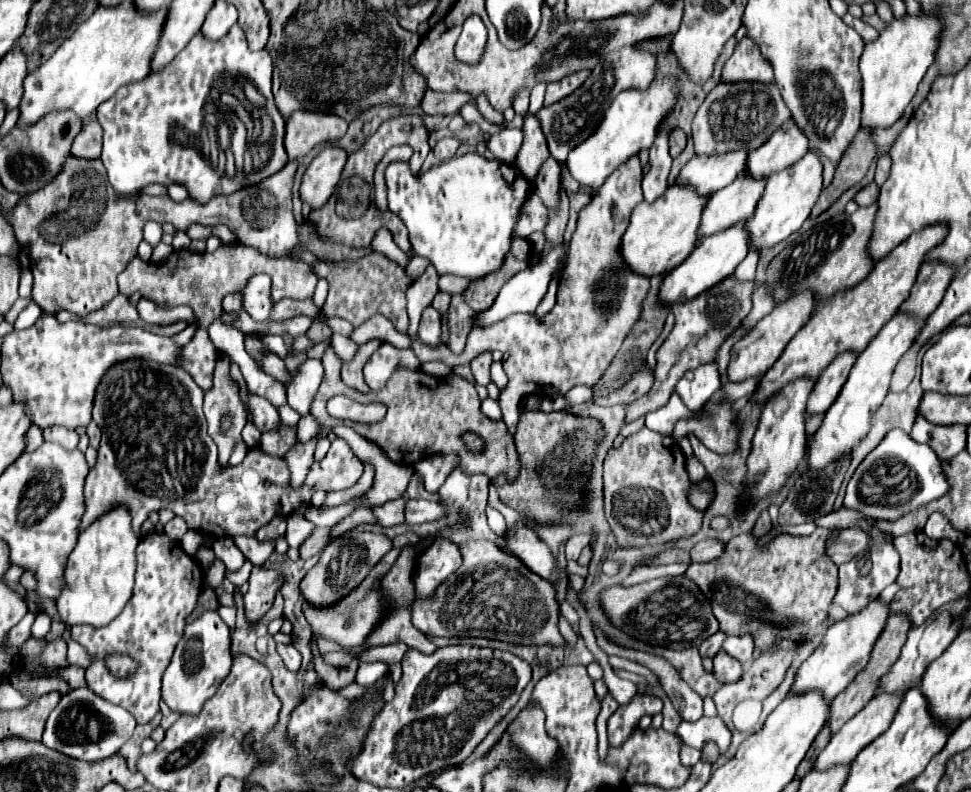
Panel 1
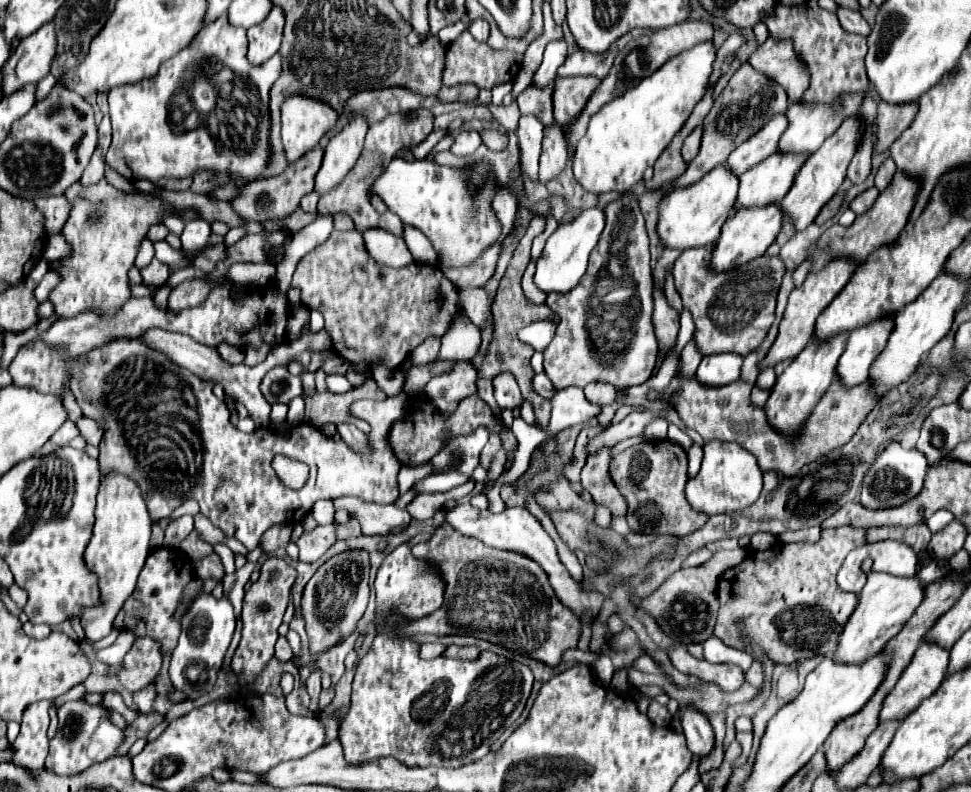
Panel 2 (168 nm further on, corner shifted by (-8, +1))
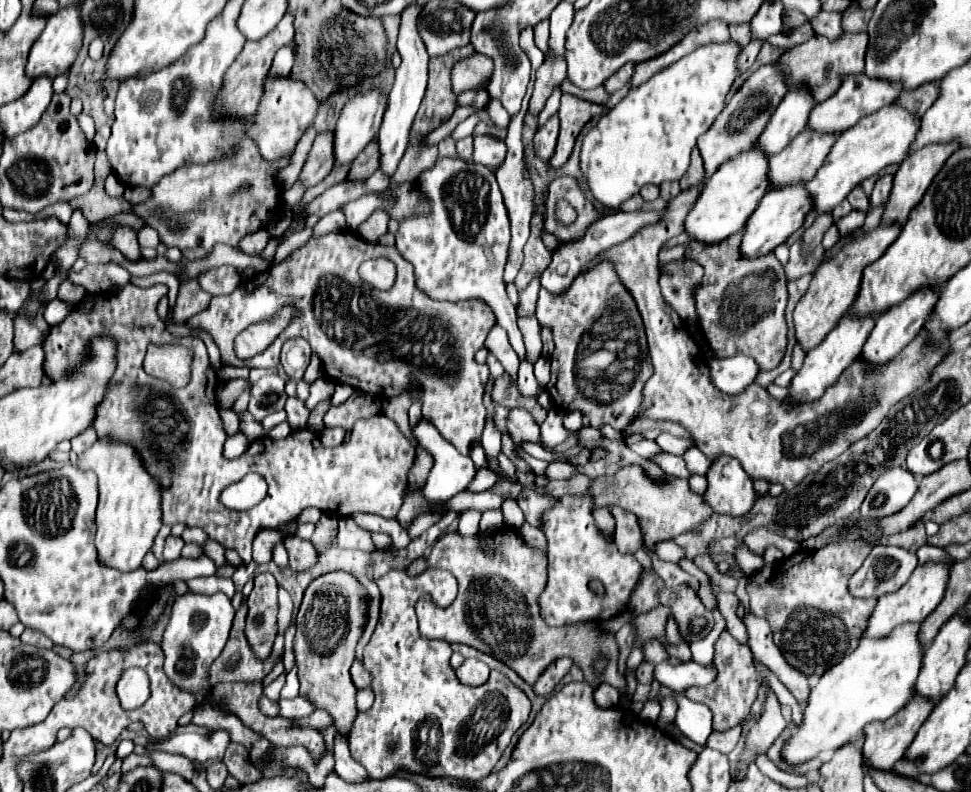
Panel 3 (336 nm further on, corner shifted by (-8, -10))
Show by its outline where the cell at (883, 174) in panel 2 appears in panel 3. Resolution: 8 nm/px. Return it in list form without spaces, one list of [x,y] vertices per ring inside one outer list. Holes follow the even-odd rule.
[[[884,174],[876,180],[876,186],[874,186],[874,192],[870,196],[870,206],[876,208],[876,206],[882,206],[886,200],[888,200],[888,194],[892,190],[892,176],[890,174]]]

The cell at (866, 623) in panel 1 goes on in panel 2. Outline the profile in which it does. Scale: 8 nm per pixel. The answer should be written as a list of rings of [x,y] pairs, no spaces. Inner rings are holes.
[[[872,573],[860,593],[860,603],[856,611],[852,613],[850,621],[846,623],[840,635],[840,643],[834,659],[846,661],[846,663],[862,663],[874,653],[878,653],[892,637],[900,633],[904,623],[914,615],[914,611],[922,603],[922,599],[924,599],[924,585],[918,573],[914,573],[914,577]]]

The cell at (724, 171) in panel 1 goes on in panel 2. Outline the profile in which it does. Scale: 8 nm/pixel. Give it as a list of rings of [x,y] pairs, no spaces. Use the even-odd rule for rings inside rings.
[[[778,113],[774,115],[758,133],[754,133],[754,137],[748,137],[748,141],[744,141],[742,145],[738,145],[726,165],[730,169],[734,169],[734,173],[742,175],[744,171],[748,171],[750,167],[758,165],[760,161],[764,161],[768,155],[772,155],[778,149],[778,141],[782,137],[782,133],[786,131],[786,115]]]

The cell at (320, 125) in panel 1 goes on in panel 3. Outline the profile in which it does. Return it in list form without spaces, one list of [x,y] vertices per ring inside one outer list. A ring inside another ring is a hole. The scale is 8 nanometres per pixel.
[[[288,78],[266,80],[264,96],[260,100],[258,112],[254,116],[254,126],[250,128],[248,136],[252,140],[256,140],[260,152],[266,160],[290,158],[298,140],[302,138],[302,134],[314,124],[318,106],[320,104],[318,104],[316,96],[302,82],[292,82]]]

